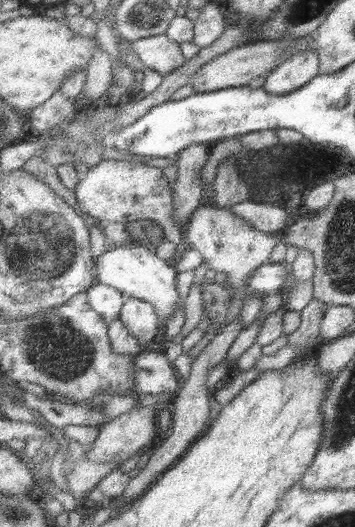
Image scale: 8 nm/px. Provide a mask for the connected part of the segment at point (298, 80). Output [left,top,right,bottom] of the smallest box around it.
[263,50,320,94]

